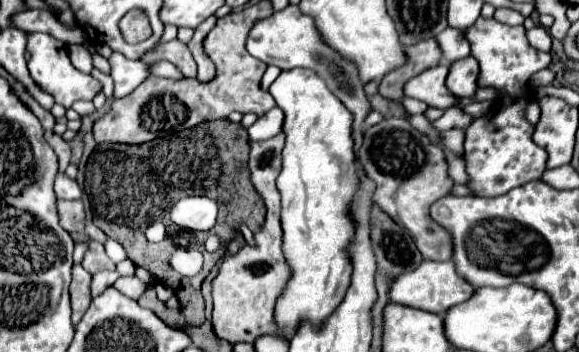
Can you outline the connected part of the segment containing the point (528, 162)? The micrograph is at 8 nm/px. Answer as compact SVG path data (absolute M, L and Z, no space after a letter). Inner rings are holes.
M479 18L471 28L465 30L465 36L471 44L471 56L479 62L481 74L479 74L479 86L493 86L501 92L501 98L497 104L481 118L477 118L467 130L465 130L465 162L467 162L467 174L469 174L469 190L473 196L483 196L483 198L493 198L501 196L517 186L523 186L531 180L539 180L543 172L547 170L547 152L537 146L531 140L533 134L533 124L529 124L523 116L523 108L529 102L529 90L527 82L529 78L539 72L541 68L547 68L553 60L549 52L539 52L535 50L525 36L523 26L505 26L499 24L495 18Z

